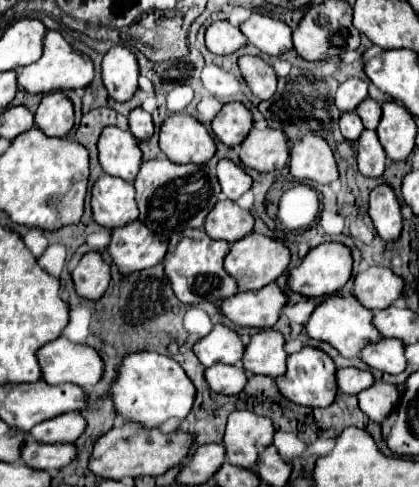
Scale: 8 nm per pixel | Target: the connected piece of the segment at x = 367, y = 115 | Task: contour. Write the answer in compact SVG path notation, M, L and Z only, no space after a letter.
M366 98L364 104L360 104L356 108L356 114L362 118L366 130L376 130L378 128L378 122L380 122L380 116L382 116L382 108L380 108L378 102Z

